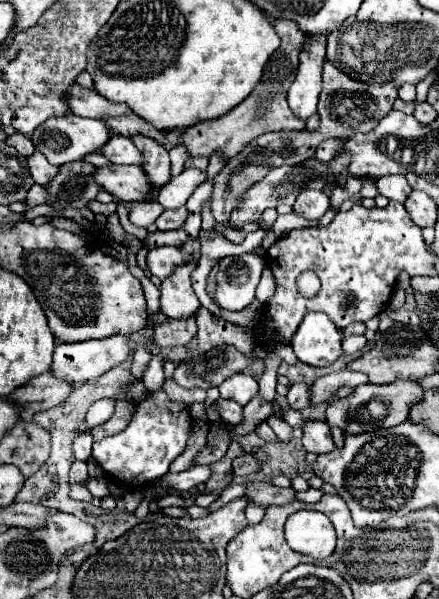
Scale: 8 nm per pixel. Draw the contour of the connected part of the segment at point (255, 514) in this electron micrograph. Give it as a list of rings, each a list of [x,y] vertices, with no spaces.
[[[249,504],[249,506],[245,508],[245,514],[247,514],[249,524],[257,524],[257,522],[261,522],[261,520],[263,520],[263,516],[265,516],[265,506]]]

